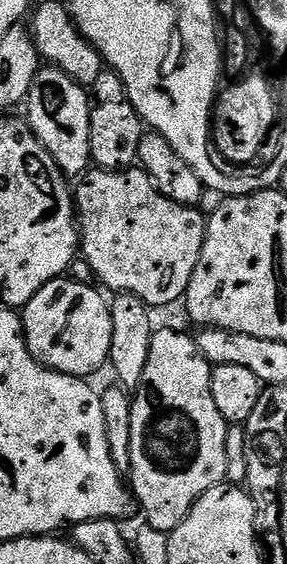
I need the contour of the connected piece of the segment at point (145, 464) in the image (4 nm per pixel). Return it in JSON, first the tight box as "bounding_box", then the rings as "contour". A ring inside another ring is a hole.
{"bounding_box":[127,327,230,534],"contour":[[[158,327],[154,331],[151,354],[147,354],[147,367],[143,369],[143,378],[131,396],[131,454],[127,480],[136,503],[145,511],[144,523],[166,534],[181,525],[195,502],[203,498],[207,490],[226,483],[230,425],[215,407],[215,398],[211,398],[212,373],[213,368],[203,358],[192,335],[176,332],[173,328]]]}

